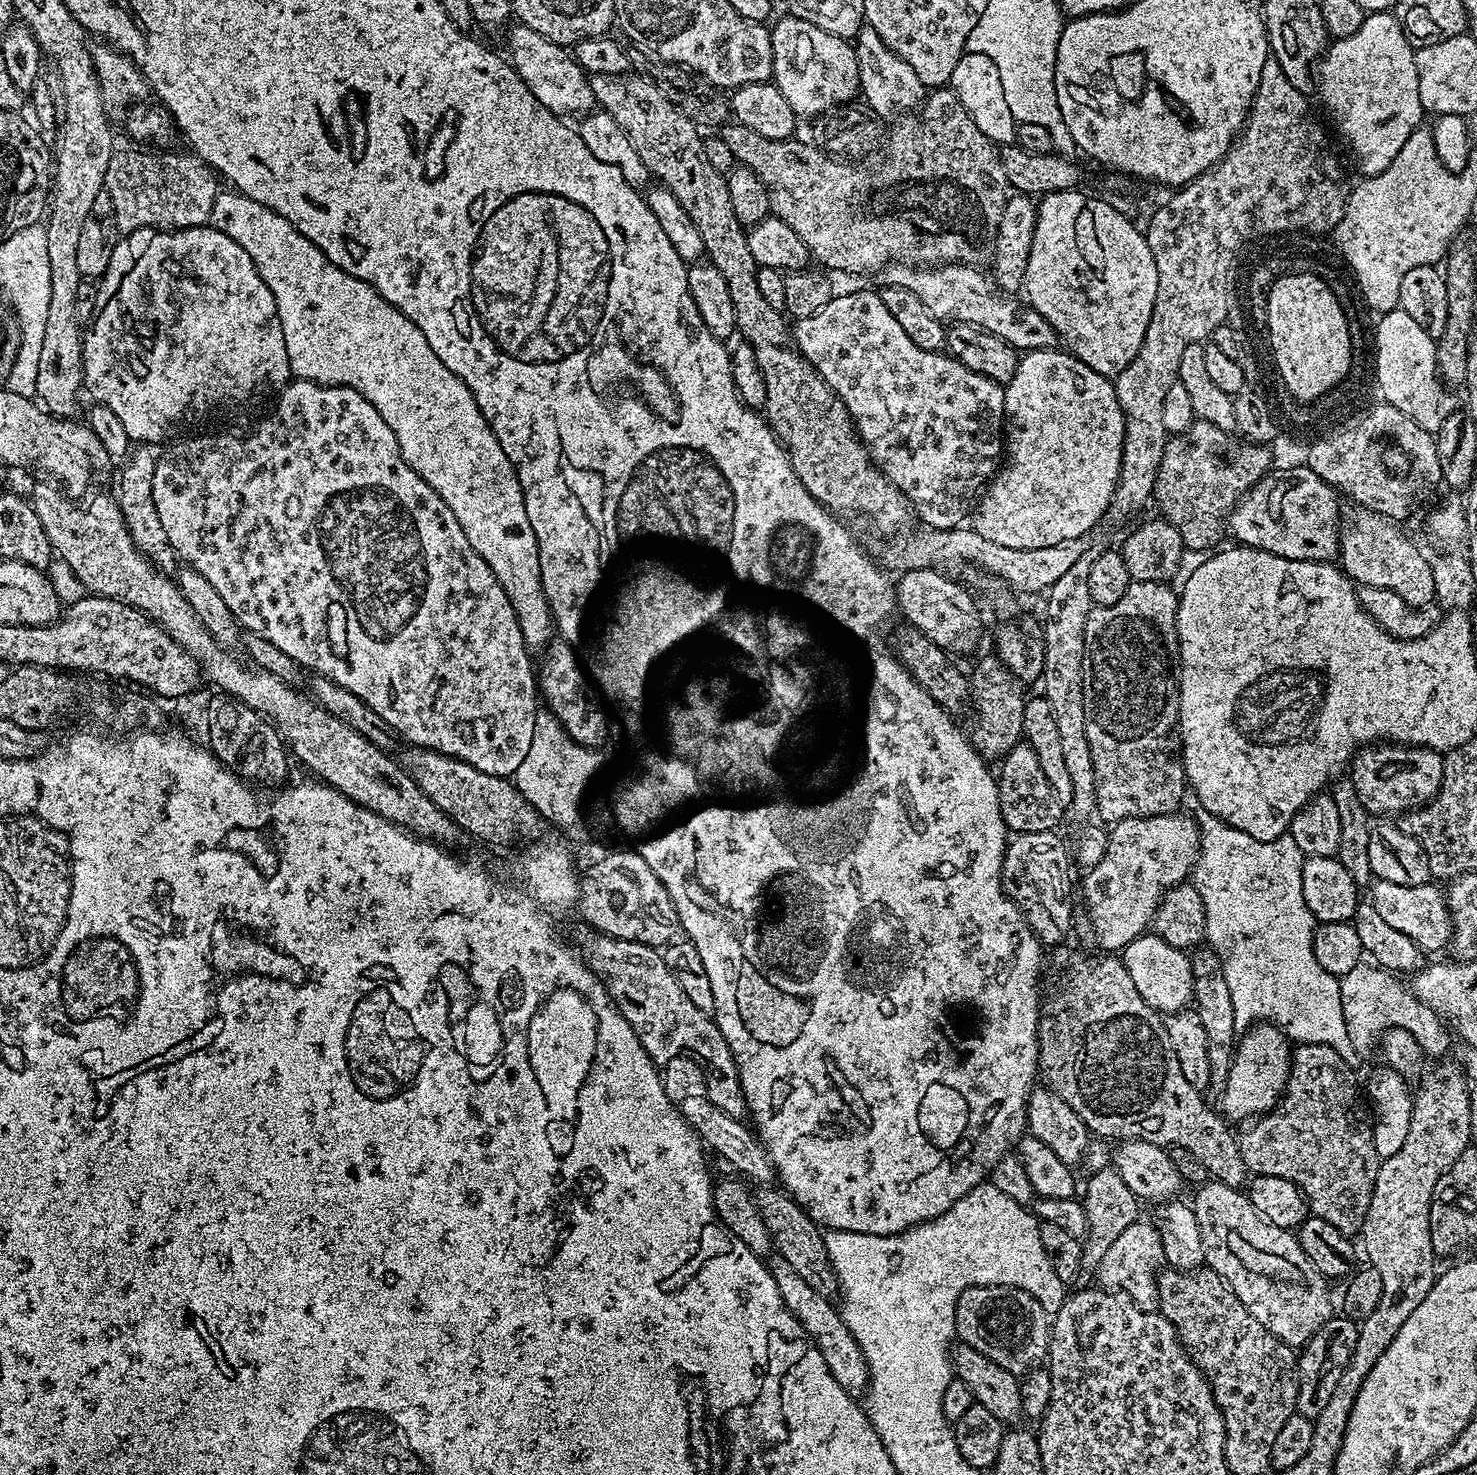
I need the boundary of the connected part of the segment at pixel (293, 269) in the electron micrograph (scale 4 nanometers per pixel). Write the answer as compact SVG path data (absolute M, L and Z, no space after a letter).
M217 191L208 224L226 234L226 238L234 238L236 246L250 254L255 272L266 282L268 294L276 303L276 319L286 338L293 377L313 380L316 384L341 384L358 390L372 403L386 426L394 430L404 461L454 510L462 534L466 534L470 546L490 566L502 590L506 590L506 598L510 598L510 606L514 606L520 619L525 645L532 650L543 649L550 640L550 613L548 601L544 599L534 526L530 526L530 518L526 516L524 491L516 466L506 458L506 450L502 450L492 426L486 422L476 396L440 361L418 325L388 302L373 284L339 268L317 244L265 204L254 202L238 191L227 191Z

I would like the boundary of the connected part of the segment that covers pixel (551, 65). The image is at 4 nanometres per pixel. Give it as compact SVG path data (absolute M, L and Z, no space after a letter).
M517 23L515 27L512 33L507 33L508 44L512 50L510 62L514 71L520 75L520 80L526 82L530 94L534 94L534 98L538 98L542 106L546 106L561 118L576 115L579 117L593 111L597 102L592 92L589 73L581 68L571 51L567 47L550 42L550 38L527 28L525 24Z

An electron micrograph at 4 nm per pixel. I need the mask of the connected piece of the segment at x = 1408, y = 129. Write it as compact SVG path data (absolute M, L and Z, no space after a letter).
M1391 11L1373 12L1367 15L1363 26L1350 38L1336 40L1327 49L1328 81L1324 84L1324 96L1328 99L1328 108L1336 119L1342 135L1348 139L1354 155L1360 159L1364 176L1377 176L1394 158L1398 158L1398 150L1406 146L1406 138L1421 127L1426 109L1422 106L1418 94L1418 70L1416 69L1416 53L1413 41L1404 35L1402 26L1396 21Z

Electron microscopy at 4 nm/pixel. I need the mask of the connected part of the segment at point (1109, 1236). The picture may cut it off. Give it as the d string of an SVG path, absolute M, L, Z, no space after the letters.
M1107 1166L1100 1171L1093 1171L1088 1177L1088 1185L1082 1188L1082 1203L1084 1214L1086 1216L1087 1232L1082 1237L1081 1258L1080 1258L1080 1276L1086 1278L1095 1277L1096 1271L1100 1269L1102 1258L1106 1250L1116 1246L1118 1234L1126 1230L1131 1224L1137 1223L1140 1212L1141 1201L1122 1182L1122 1178L1116 1172L1115 1167Z

